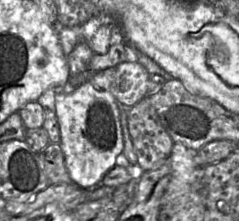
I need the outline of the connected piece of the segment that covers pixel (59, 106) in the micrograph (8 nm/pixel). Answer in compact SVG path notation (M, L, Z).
M114 68L95 73L70 93L55 94L55 115L60 129L58 143L71 181L82 189L101 185L104 175L116 165L123 152L118 102L110 90Z

